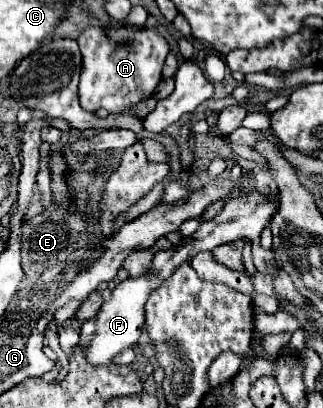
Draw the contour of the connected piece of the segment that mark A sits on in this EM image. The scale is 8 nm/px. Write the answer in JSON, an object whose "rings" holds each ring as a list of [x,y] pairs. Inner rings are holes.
{"rings":[[[88,26],[80,38],[82,76],[80,104],[84,110],[96,112],[106,108],[116,114],[130,114],[132,106],[150,98],[162,80],[162,66],[168,56],[168,42],[156,28],[112,28]]]}

